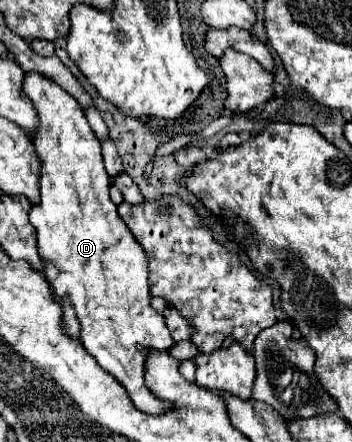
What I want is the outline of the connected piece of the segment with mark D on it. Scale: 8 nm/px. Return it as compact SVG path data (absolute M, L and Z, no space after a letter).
M28 73L24 77L24 93L34 101L40 119L38 133L32 141L42 165L40 205L32 205L30 223L36 227L38 235L38 253L44 261L42 273L46 275L58 297L70 299L80 321L80 341L84 339L86 351L98 361L104 371L114 375L124 385L130 399L140 411L156 415L156 397L144 385L144 361L154 349L166 351L172 337L166 329L164 317L158 315L150 305L152 295L148 285L146 255L140 243L136 243L134 235L120 219L116 205L108 195L110 177L104 169L100 139L90 129L78 101L54 81L38 73Z

